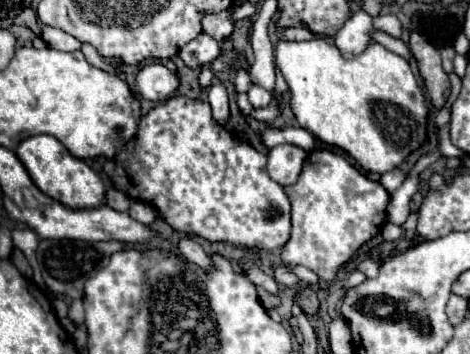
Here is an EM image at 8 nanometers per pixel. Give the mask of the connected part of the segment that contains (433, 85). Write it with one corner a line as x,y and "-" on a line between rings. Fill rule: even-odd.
411,32
409,48
411,48
411,52
419,64
419,72
425,80
425,86
429,90
433,106
441,108
445,104
445,100
449,98
451,82
449,82
449,76
445,74
445,70
441,66
439,52
433,46
429,46
429,42
425,42
417,32

